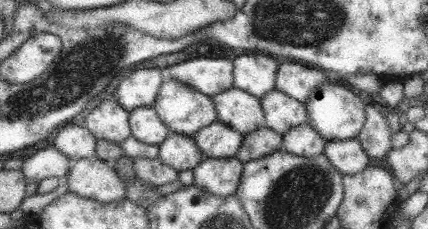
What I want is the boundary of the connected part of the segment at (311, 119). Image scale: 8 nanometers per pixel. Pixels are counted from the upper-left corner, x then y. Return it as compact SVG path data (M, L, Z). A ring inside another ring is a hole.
M323 82L311 91L303 104L308 116L305 123L326 141L355 139L365 120L366 101L351 87Z

